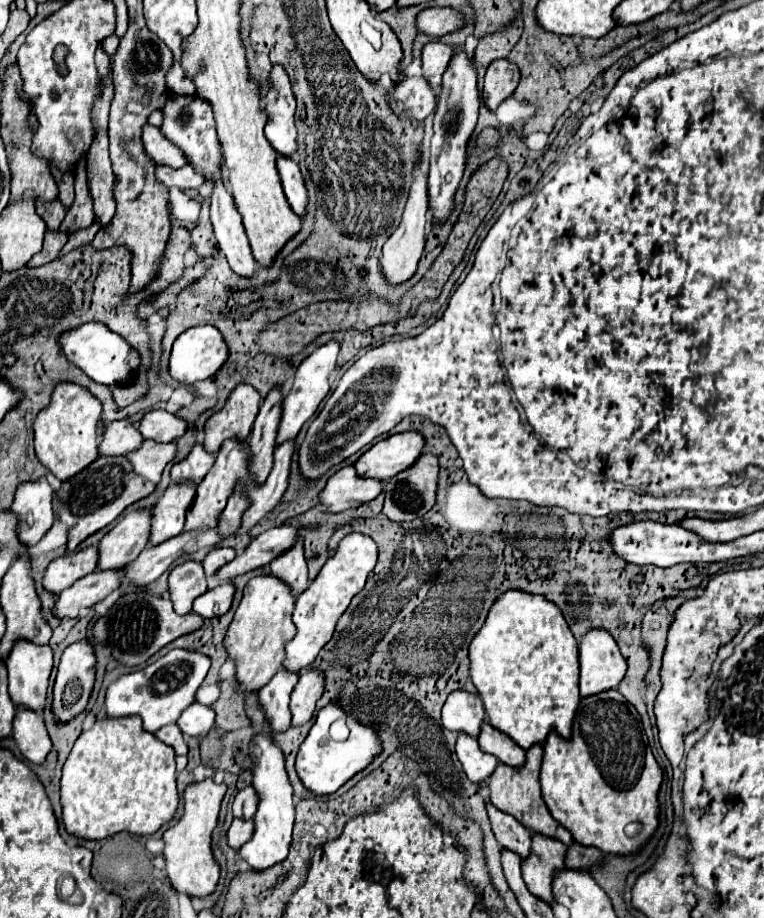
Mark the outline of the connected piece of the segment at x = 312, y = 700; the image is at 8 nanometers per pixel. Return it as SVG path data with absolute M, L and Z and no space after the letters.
M312 667L300 673L290 701L292 725L302 725L310 721L316 701L322 697L322 693L324 693L324 673L320 669Z

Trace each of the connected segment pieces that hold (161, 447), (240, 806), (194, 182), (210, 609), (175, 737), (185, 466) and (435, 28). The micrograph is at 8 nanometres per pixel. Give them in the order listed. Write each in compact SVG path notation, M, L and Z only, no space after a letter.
M146 439L142 449L128 455L132 461L136 473L140 473L144 479L158 483L162 477L164 467L176 457L176 443L156 443Z
M248 785L248 787L244 787L238 795L236 795L236 799L234 799L234 803L232 803L232 811L234 811L234 817L254 817L254 813L256 813L256 807L258 807L258 793L254 791L254 787L252 785Z
M184 165L182 169L172 169L172 167L158 167L156 177L160 183L166 187L178 187L180 191L184 189L198 189L206 179L202 173L194 171L192 165Z
M232 583L218 585L218 587L206 591L202 597L198 597L194 601L194 609L192 611L196 615L200 615L202 619L212 619L212 617L224 615L232 605L232 597L234 597Z
M166 725L164 729L158 729L154 735L156 735L162 743L170 745L170 747L176 751L176 755L186 755L186 753L188 753L188 745L186 745L186 741L184 741L184 735L182 735L182 731L180 731L176 725Z
M196 445L184 461L180 461L172 467L172 473L170 473L172 483L188 483L190 481L190 483L198 485L210 471L210 465L214 463L214 459L216 459L216 455L204 453L204 447Z
M430 7L418 15L418 29L432 37L442 37L464 27L464 19L456 9Z

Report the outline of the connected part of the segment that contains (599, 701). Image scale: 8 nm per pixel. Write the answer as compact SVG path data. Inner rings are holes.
M616 689L608 693L598 693L596 697L586 697L580 703L580 709L574 719L572 739L566 741L556 733L544 743L544 761L540 771L542 795L552 813L552 817L572 833L574 841L580 845L596 847L606 855L634 855L652 839L658 829L658 791L662 783L662 769L658 767L646 733L642 729L642 721L638 711L624 699L624 695ZM630 823L638 823L640 829L634 835L626 833Z

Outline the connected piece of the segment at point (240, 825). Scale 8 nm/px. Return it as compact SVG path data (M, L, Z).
M234 819L232 827L228 831L228 843L232 849L240 849L246 841L250 841L254 833L254 821L252 819Z

